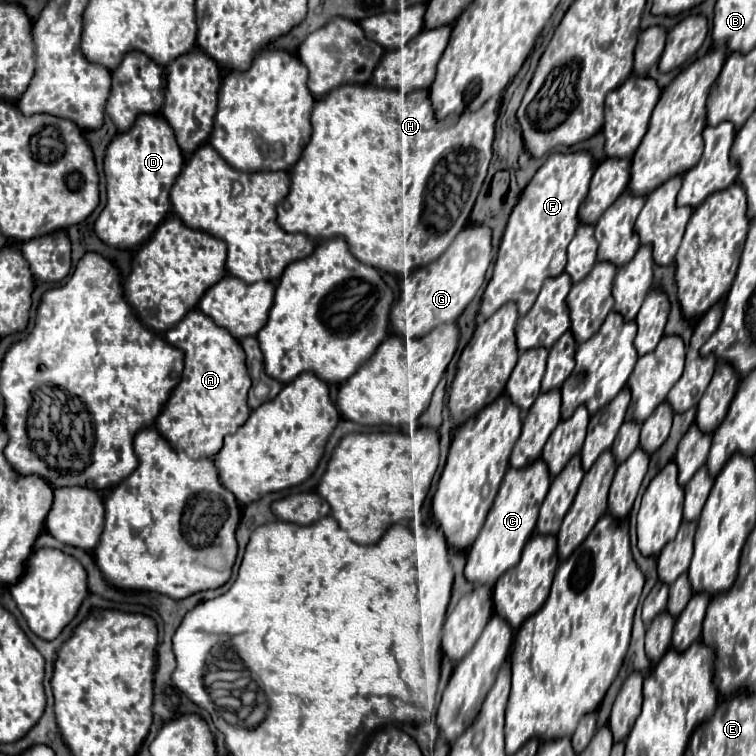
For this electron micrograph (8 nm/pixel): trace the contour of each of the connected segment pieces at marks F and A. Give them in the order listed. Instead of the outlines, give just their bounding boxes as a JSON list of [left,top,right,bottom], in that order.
[[481,151,593,317],[155,309,251,457]]

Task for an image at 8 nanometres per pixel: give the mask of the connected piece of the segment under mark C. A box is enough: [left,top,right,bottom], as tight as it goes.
[465,459,551,587]

